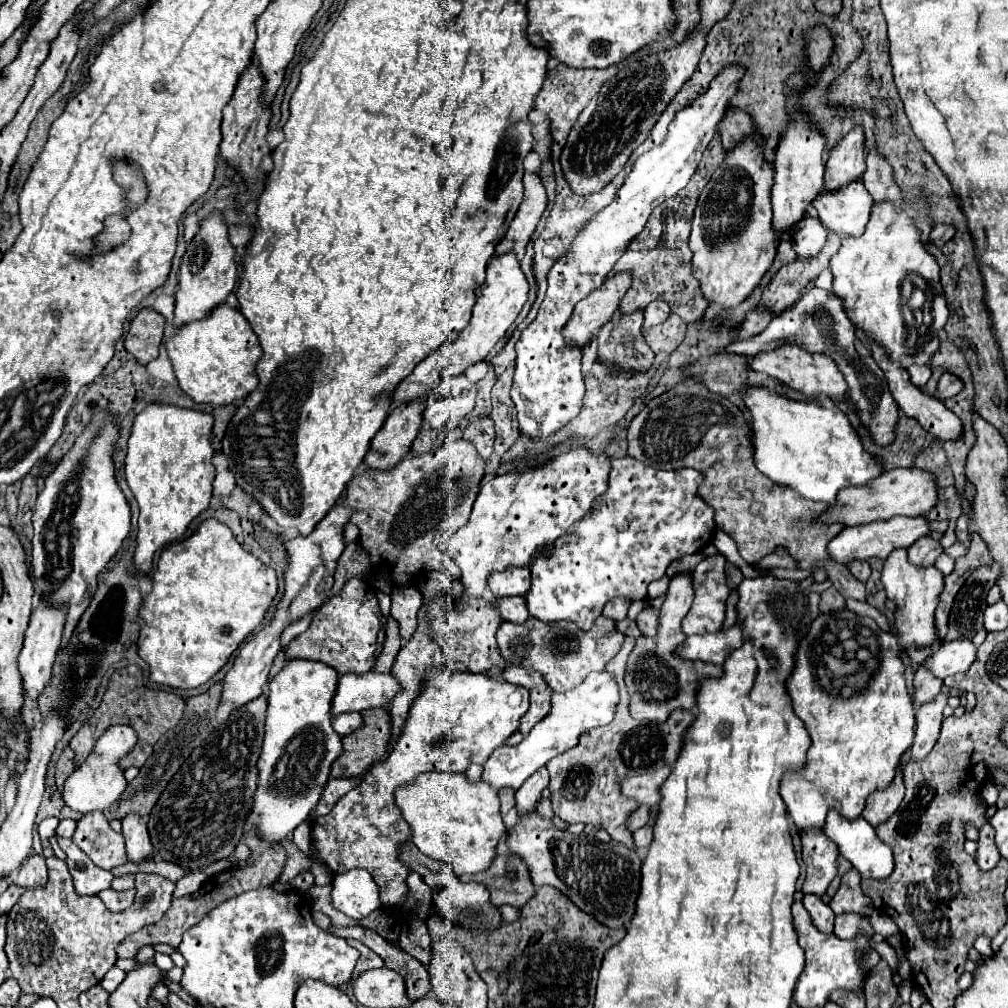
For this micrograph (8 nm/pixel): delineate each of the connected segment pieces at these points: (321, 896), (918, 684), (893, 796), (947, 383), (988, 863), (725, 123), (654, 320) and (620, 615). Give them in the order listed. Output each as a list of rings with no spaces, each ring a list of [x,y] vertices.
[[[324,885],[324,887],[310,887],[308,891],[308,897],[312,901],[312,909],[314,911],[322,911],[326,913],[331,919],[331,923],[334,925],[340,925],[340,927],[355,927],[360,926],[359,921],[350,917],[344,917],[334,905],[332,905],[332,897],[330,897],[330,885]]]
[[[918,667],[914,675],[914,699],[918,705],[928,703],[928,699],[934,699],[942,689],[942,681],[934,677],[926,667]]]
[[[896,769],[896,775],[892,779],[892,783],[886,789],[874,791],[868,799],[866,799],[866,809],[862,811],[862,817],[870,823],[882,823],[884,819],[888,819],[902,803],[904,799],[904,781],[902,781],[902,771]]]
[[[944,373],[944,375],[940,377],[940,381],[938,381],[938,389],[936,389],[934,397],[940,399],[940,401],[950,399],[950,397],[954,397],[962,387],[964,387],[964,383],[960,383],[960,379],[956,379],[956,375]]]
[[[990,823],[982,825],[978,829],[978,851],[976,851],[976,865],[982,871],[988,871],[992,867],[996,867],[996,863],[1000,861],[1000,853],[996,851],[994,845],[994,829]]]
[[[728,109],[722,117],[722,121],[718,123],[718,133],[722,137],[722,145],[724,149],[734,147],[736,141],[740,141],[740,137],[756,133],[756,125],[752,123],[750,115],[744,111],[736,111],[736,109]]]
[[[656,299],[656,301],[652,301],[646,309],[644,309],[644,327],[648,329],[648,327],[654,327],[654,325],[658,325],[658,323],[662,323],[664,319],[668,319],[668,315],[670,315],[670,305],[666,303],[666,301],[660,301],[660,299]]]
[[[614,597],[614,599],[610,599],[610,601],[606,603],[606,607],[604,607],[604,613],[602,613],[602,615],[610,617],[610,619],[614,619],[614,621],[624,619],[624,617],[626,617],[626,613],[628,613],[630,603],[632,603],[632,601],[630,601],[630,599],[626,599],[626,597]]]

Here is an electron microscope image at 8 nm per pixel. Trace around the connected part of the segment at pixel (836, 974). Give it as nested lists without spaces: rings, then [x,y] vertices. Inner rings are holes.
[[[794,901],[792,905],[792,923],[798,935],[798,943],[806,953],[806,965],[804,971],[794,987],[794,1001],[800,1007],[822,1007],[828,1001],[828,995],[836,989],[860,989],[864,979],[860,977],[860,967],[858,967],[858,957],[856,949],[864,949],[870,939],[858,937],[856,941],[844,941],[838,939],[834,933],[824,935],[812,927],[812,921],[808,919],[808,911],[800,901]]]

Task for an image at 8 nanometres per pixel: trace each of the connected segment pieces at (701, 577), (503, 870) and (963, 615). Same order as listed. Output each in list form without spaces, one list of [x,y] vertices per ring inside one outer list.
[[[712,555],[698,563],[692,571],[694,577],[694,603],[688,615],[682,621],[682,629],[686,635],[700,635],[718,631],[724,623],[726,613],[726,557]]]
[[[514,853],[496,855],[492,865],[472,879],[484,883],[486,889],[490,889],[490,899],[496,907],[514,905],[522,909],[536,891],[524,859]]]
[[[984,565],[976,569],[958,591],[948,623],[948,641],[972,639],[984,627],[986,593],[1000,577],[1000,565]]]

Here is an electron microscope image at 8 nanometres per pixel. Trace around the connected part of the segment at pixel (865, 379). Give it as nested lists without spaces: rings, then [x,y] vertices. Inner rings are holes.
[[[812,287],[794,307],[786,309],[782,315],[776,315],[772,319],[772,323],[760,335],[750,337],[750,339],[734,337],[732,343],[724,351],[750,357],[750,355],[756,355],[758,351],[770,351],[776,345],[790,341],[790,343],[798,343],[800,347],[804,347],[812,353],[824,353],[824,355],[832,357],[848,383],[848,395],[844,399],[848,403],[848,409],[858,415],[860,423],[868,429],[868,433],[876,445],[888,447],[896,439],[894,427],[898,421],[898,405],[890,395],[882,369],[876,365],[876,361],[870,361],[868,357],[860,357],[856,353],[854,339],[856,339],[854,327],[852,327],[848,315],[844,313],[844,309],[840,307],[840,301],[836,297],[830,297],[822,289]]]

